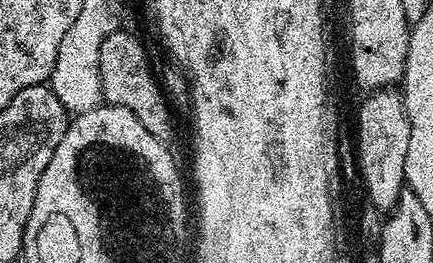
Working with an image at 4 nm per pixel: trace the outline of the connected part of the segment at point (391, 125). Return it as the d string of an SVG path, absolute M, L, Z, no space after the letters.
M392 90L388 95L367 99L362 113L362 162L366 173L369 197L373 206L380 210L394 208L400 194L405 190L405 154L409 154L409 130L411 123L403 97Z

